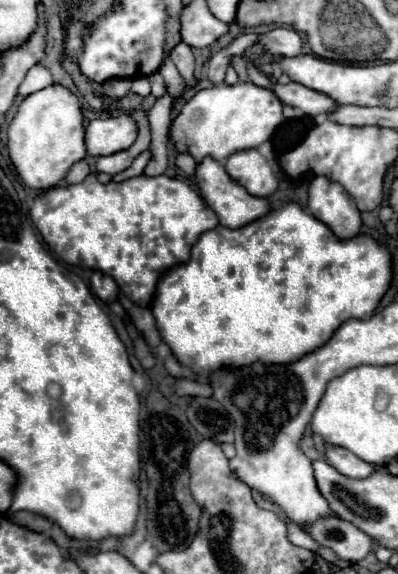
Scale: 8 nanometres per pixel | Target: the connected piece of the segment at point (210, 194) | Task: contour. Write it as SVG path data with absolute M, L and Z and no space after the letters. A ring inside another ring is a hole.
M209 156L197 164L195 178L197 178L197 188L199 188L201 196L203 196L203 200L209 204L209 208L213 208L213 212L217 214L221 226L241 228L241 226L245 226L245 224L249 224L249 222L253 222L253 220L257 220L257 218L261 218L263 214L269 212L267 200L247 194L245 188L241 188L237 182L233 182L229 178L229 174L221 166L221 162L217 162L217 160L209 158Z

